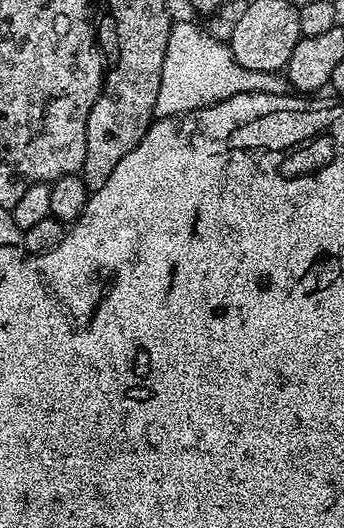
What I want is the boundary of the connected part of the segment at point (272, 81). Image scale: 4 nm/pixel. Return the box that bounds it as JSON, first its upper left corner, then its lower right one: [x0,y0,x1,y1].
[156,19,289,116]

